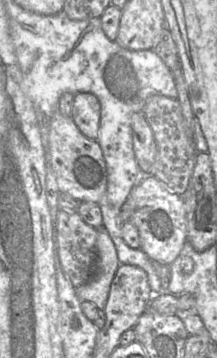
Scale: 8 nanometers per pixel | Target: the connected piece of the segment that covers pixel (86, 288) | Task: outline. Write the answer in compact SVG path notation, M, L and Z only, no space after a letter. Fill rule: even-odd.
M104 227L97 229L96 260L91 278L76 288L81 301L90 301L98 309L105 308L110 286L120 265L116 247Z

